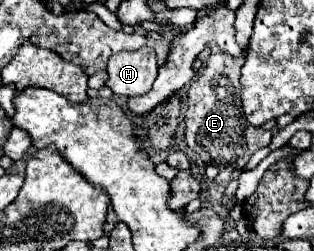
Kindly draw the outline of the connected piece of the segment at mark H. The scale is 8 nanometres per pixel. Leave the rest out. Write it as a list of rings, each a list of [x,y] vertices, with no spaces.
[[[142,47],[132,53],[118,53],[108,61],[106,85],[114,95],[144,95],[152,89],[158,75],[156,53],[152,47]]]

